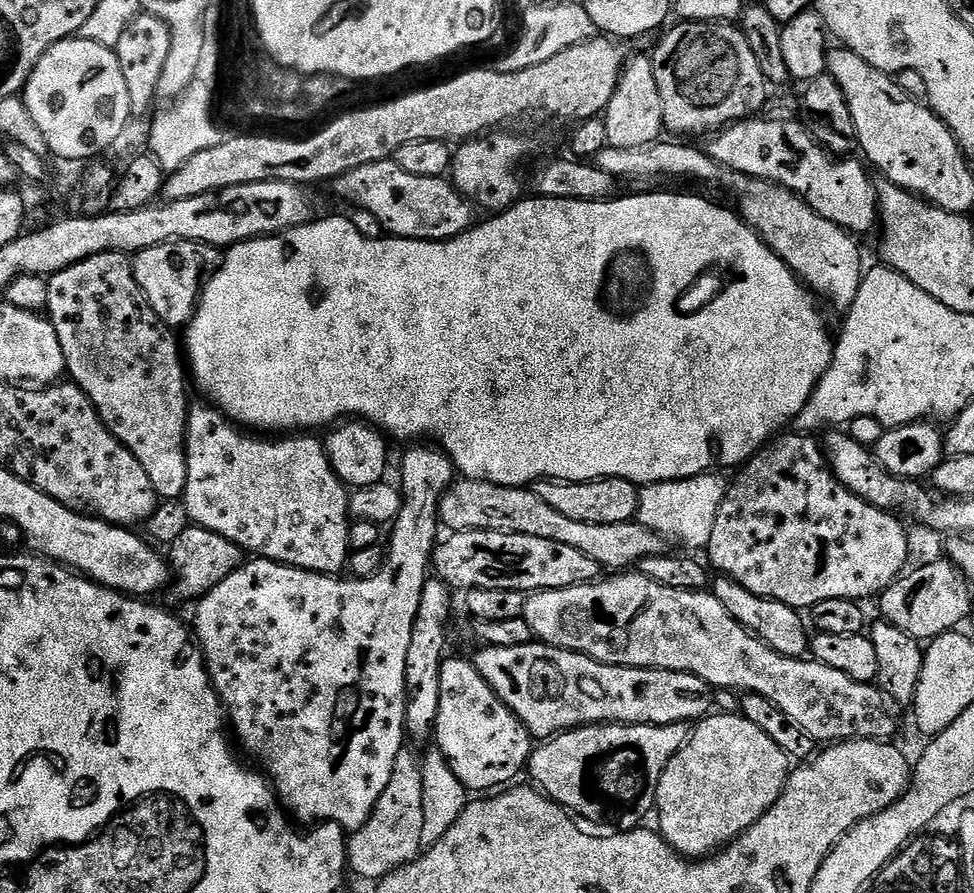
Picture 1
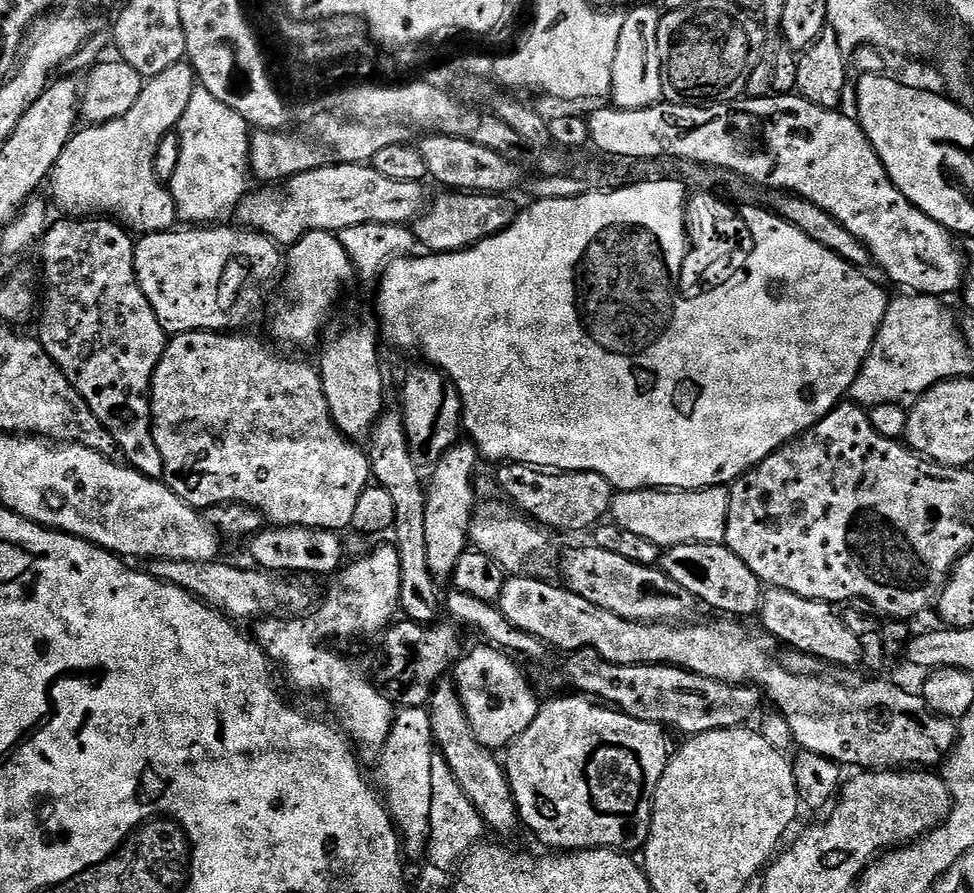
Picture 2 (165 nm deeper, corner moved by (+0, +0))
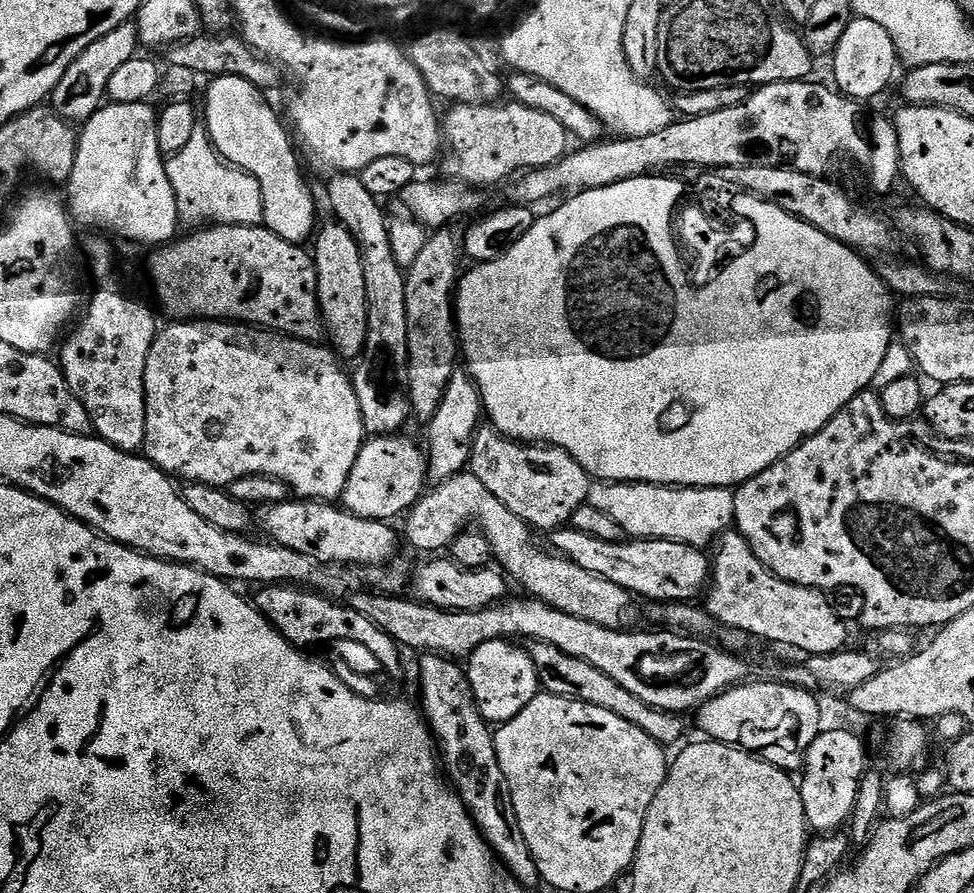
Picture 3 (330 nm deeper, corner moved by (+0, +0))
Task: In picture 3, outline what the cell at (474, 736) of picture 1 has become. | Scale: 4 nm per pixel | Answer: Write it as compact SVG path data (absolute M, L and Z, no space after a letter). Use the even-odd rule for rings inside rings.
M508 638L482 642L482 646L478 646L478 650L474 650L466 660L468 681L474 690L476 705L482 718L492 726L510 722L522 714L522 710L526 710L526 706L530 706L542 691L540 672L532 656L527 647L519 648L516 644L519 643Z

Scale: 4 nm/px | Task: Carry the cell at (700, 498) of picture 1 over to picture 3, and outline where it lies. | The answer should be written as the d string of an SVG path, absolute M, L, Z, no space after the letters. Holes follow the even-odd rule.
M623 482L593 483L587 504L602 514L610 514L618 526L622 526L625 537L637 540L669 540L693 546L705 546L717 539L720 533L733 527L735 491L731 488L682 488L663 484L625 484Z

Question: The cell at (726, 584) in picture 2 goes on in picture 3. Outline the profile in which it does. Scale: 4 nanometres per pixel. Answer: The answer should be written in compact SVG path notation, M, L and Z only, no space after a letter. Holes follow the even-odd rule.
M565 526L551 533L551 547L559 555L567 556L582 570L590 570L590 574L598 574L618 586L622 586L633 597L645 596L648 602L688 602L705 591L710 583L710 560L703 556L699 547L682 542L670 542L669 540L637 540L625 538L620 542L604 542L602 538L594 538L590 534L582 534L577 528Z

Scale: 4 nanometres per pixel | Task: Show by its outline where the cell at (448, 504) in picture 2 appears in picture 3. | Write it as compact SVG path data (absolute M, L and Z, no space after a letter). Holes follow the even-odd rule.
M457 370L450 378L450 382L446 382L446 394L442 394L442 403L434 412L434 418L426 424L428 428L428 444L426 443L428 480L433 485L454 478L468 468L472 457L472 443L482 424L480 416L482 420L484 415L480 387L473 380L471 372Z

